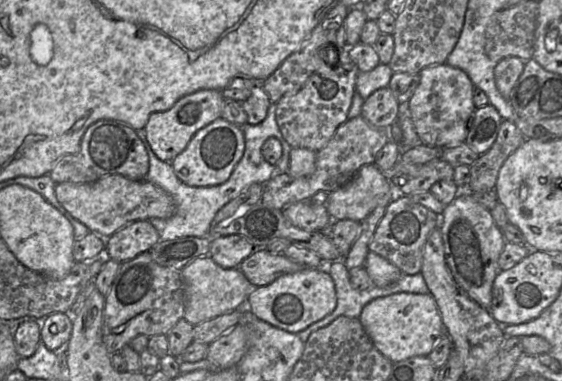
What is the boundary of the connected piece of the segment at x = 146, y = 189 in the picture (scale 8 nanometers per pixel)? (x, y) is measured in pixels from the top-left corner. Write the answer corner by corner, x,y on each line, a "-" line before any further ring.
120,174
105,175
90,183
55,184
55,196
72,217
104,239
126,225
150,218
170,218
176,204
169,193
147,180
132,180

